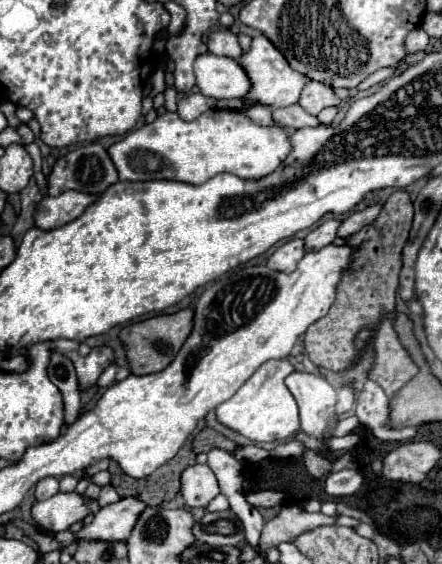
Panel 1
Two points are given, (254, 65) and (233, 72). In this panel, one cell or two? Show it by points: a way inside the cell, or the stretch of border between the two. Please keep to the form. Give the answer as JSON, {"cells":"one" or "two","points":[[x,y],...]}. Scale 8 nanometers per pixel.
{"cells":"two","points":[[239,59],[252,81],[252,89],[249,94],[246,94],[245,99]]}

